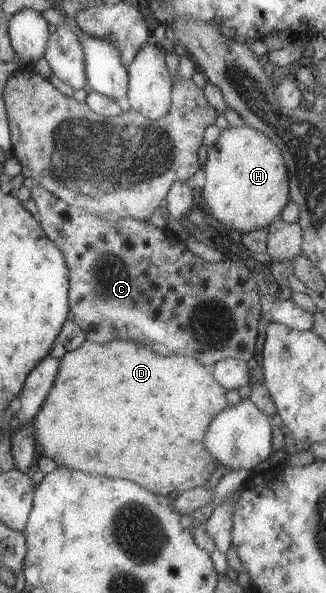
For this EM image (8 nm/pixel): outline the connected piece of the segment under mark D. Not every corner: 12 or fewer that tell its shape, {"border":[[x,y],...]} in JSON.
{"border":[[84,341],[33,419],[57,466],[208,485],[210,368]]}

